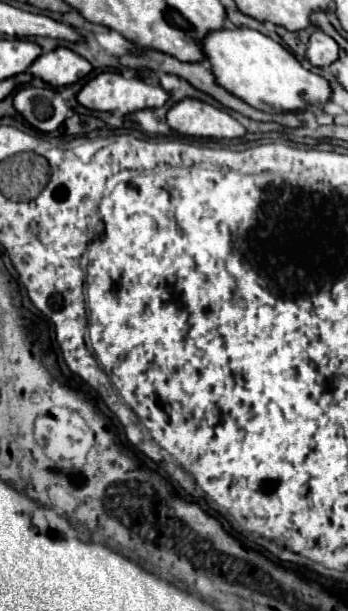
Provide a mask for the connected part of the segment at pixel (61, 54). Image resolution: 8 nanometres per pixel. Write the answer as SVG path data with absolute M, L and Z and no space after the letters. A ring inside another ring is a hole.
M56 48L52 52L46 52L38 56L38 60L34 60L34 64L30 66L30 74L42 78L50 86L70 86L90 72L90 62L68 48Z

